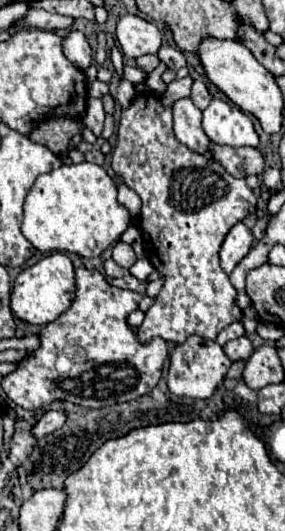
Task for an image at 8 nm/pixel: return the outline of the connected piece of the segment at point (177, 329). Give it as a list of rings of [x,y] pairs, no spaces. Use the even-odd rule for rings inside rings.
[[[139,93],[131,105],[121,111],[111,167],[119,179],[143,201],[143,245],[149,261],[165,281],[161,293],[155,297],[155,303],[145,313],[145,321],[137,331],[137,341],[149,343],[153,337],[161,337],[165,341],[181,345],[191,335],[215,339],[227,325],[243,321],[243,311],[235,303],[237,291],[231,285],[229,275],[219,265],[219,249],[229,229],[237,221],[243,221],[247,215],[255,213],[257,197],[247,187],[245,179],[231,177],[217,161],[193,153],[181,145],[173,135],[173,109],[165,107],[161,103],[161,97],[155,93]]]

